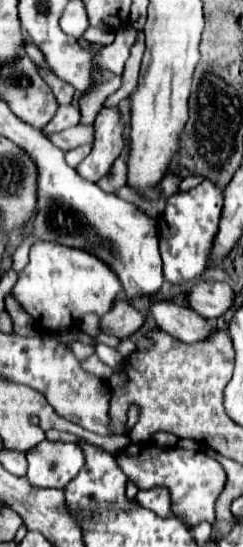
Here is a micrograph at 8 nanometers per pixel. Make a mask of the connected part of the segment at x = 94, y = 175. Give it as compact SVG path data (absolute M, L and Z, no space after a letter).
M101 109L99 117L95 119L95 143L93 151L81 161L77 173L89 181L99 181L105 177L123 151L123 125L119 119L119 109Z

